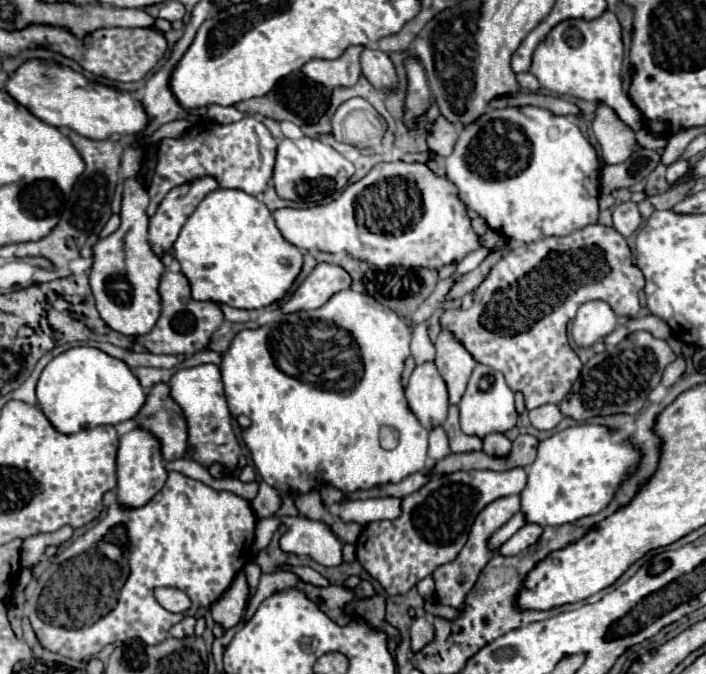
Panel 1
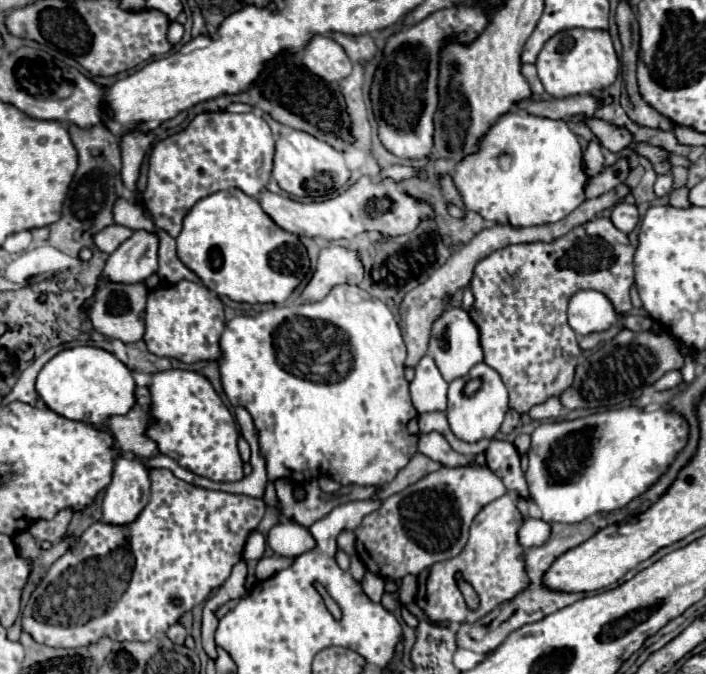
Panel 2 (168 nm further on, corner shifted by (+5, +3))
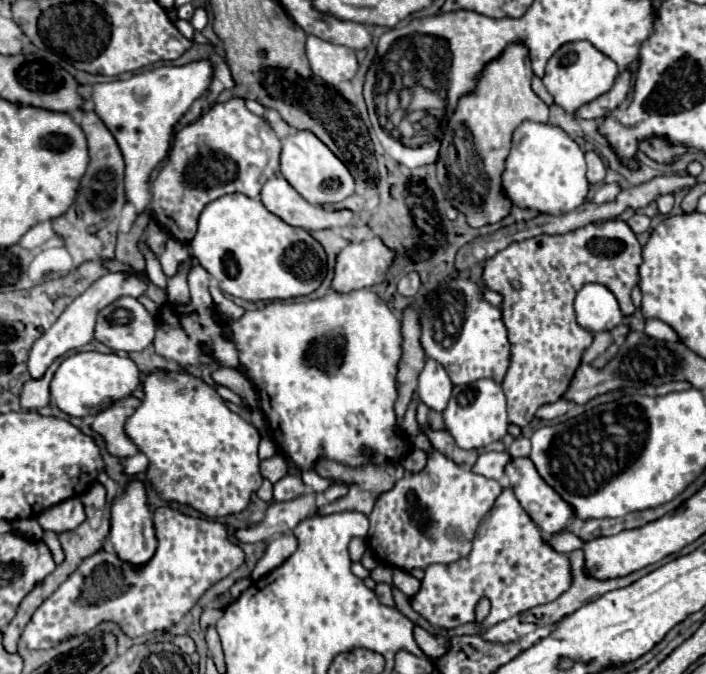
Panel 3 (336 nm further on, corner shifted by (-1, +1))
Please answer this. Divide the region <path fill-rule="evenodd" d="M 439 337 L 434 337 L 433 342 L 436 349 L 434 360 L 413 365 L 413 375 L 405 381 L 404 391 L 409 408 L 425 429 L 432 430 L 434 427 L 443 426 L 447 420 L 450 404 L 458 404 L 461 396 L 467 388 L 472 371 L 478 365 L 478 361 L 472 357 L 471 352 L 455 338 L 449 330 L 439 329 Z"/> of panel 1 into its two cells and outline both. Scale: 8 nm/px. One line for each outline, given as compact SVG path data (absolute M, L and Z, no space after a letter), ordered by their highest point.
M439 329L438 332L439 337L433 339L436 349L434 362L441 377L445 380L445 384L447 384L450 404L458 404L478 361L472 357L471 352L467 351L467 348L455 338L451 331Z
M434 360L413 365L413 375L405 381L404 391L409 408L425 429L443 426L450 406L447 384Z

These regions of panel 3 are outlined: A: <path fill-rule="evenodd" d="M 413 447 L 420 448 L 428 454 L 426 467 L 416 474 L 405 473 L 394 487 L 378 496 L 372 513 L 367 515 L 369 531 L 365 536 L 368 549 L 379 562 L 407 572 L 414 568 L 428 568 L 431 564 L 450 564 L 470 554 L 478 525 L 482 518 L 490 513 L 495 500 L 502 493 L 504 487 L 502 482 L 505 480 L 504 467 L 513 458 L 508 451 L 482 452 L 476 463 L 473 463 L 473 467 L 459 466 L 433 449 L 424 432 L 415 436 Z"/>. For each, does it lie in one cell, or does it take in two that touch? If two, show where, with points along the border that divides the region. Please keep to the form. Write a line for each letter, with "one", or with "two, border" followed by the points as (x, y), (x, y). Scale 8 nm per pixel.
A: two, border (469, 468), (476, 473), (501, 482)

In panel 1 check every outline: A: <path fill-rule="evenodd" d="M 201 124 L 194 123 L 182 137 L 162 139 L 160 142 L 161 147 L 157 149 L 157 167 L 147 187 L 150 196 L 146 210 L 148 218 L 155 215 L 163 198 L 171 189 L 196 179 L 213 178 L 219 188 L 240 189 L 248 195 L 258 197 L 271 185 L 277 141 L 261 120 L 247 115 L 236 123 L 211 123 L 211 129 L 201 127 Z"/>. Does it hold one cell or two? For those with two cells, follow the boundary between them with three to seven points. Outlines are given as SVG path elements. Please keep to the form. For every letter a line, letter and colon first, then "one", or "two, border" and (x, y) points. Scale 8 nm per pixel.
A: one

